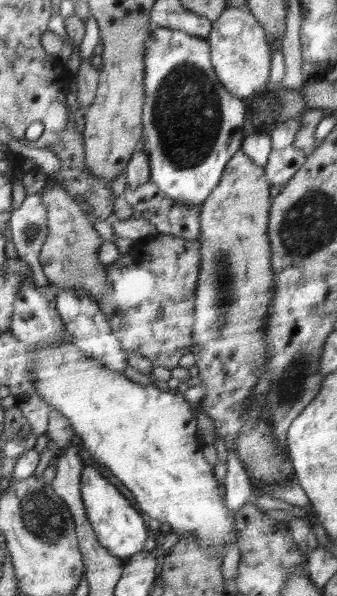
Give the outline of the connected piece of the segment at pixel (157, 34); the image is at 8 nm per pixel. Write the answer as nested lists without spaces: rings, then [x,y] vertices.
[[[160,27],[151,32],[143,54],[144,98],[142,115],[143,153],[148,155],[150,180],[159,191],[176,203],[200,208],[211,195],[227,167],[227,162],[242,146],[245,105],[242,98],[231,95],[217,79],[207,40],[186,32]]]

